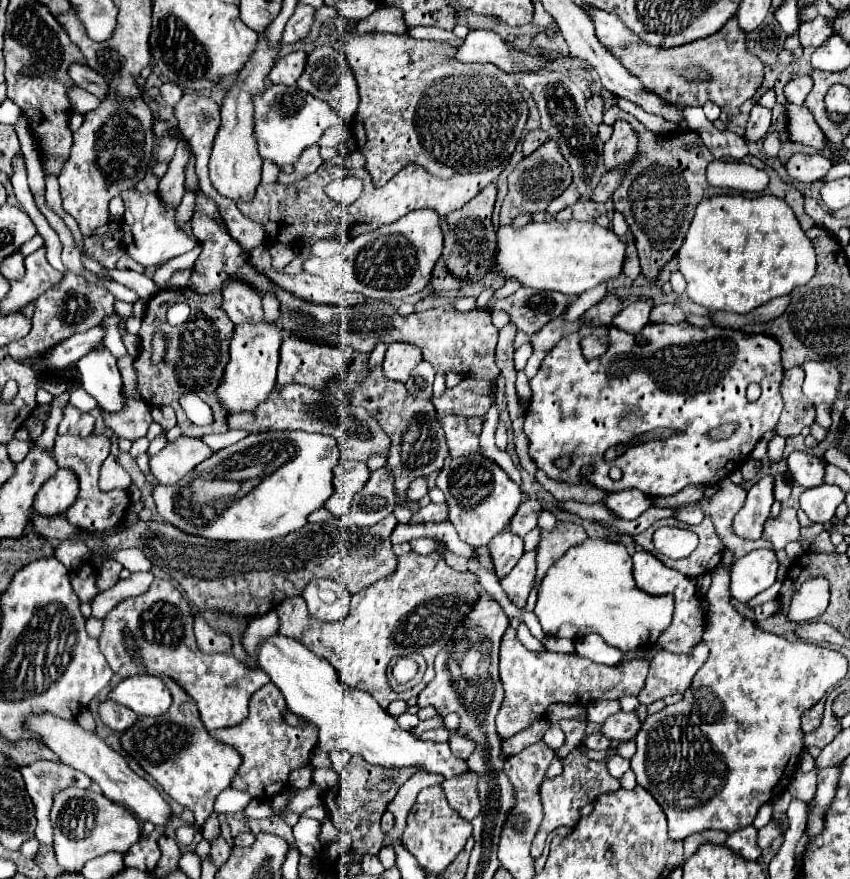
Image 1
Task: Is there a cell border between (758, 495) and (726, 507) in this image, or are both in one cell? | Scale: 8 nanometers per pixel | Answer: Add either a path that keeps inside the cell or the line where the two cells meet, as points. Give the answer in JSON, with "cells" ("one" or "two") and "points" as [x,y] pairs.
{"cells":"two","points":[[747,492],[744,506],[734,517],[733,528],[736,535],[742,539],[758,540],[761,538]]}

